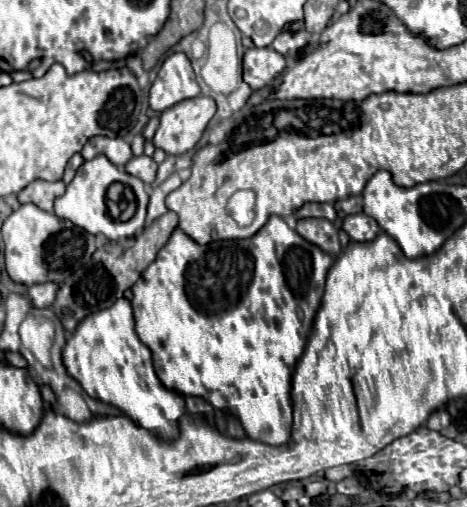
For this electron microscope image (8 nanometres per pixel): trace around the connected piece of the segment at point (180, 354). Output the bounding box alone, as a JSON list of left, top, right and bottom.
[132,215,332,445]

